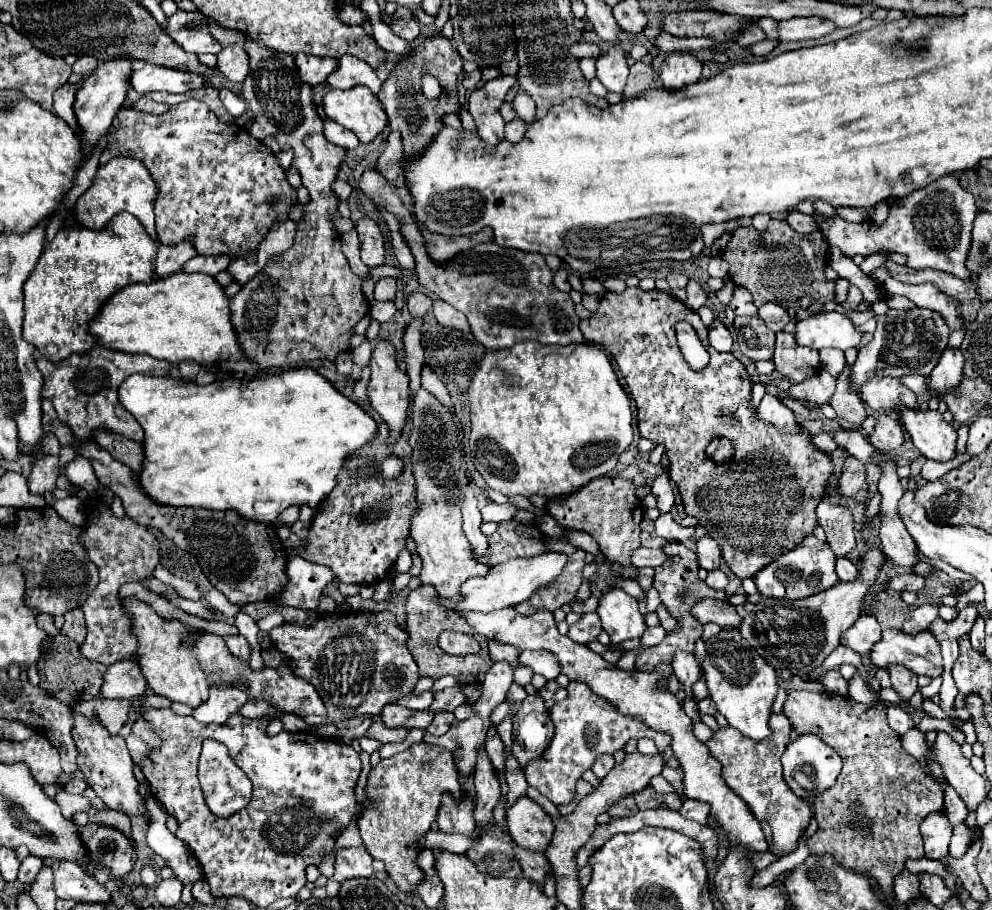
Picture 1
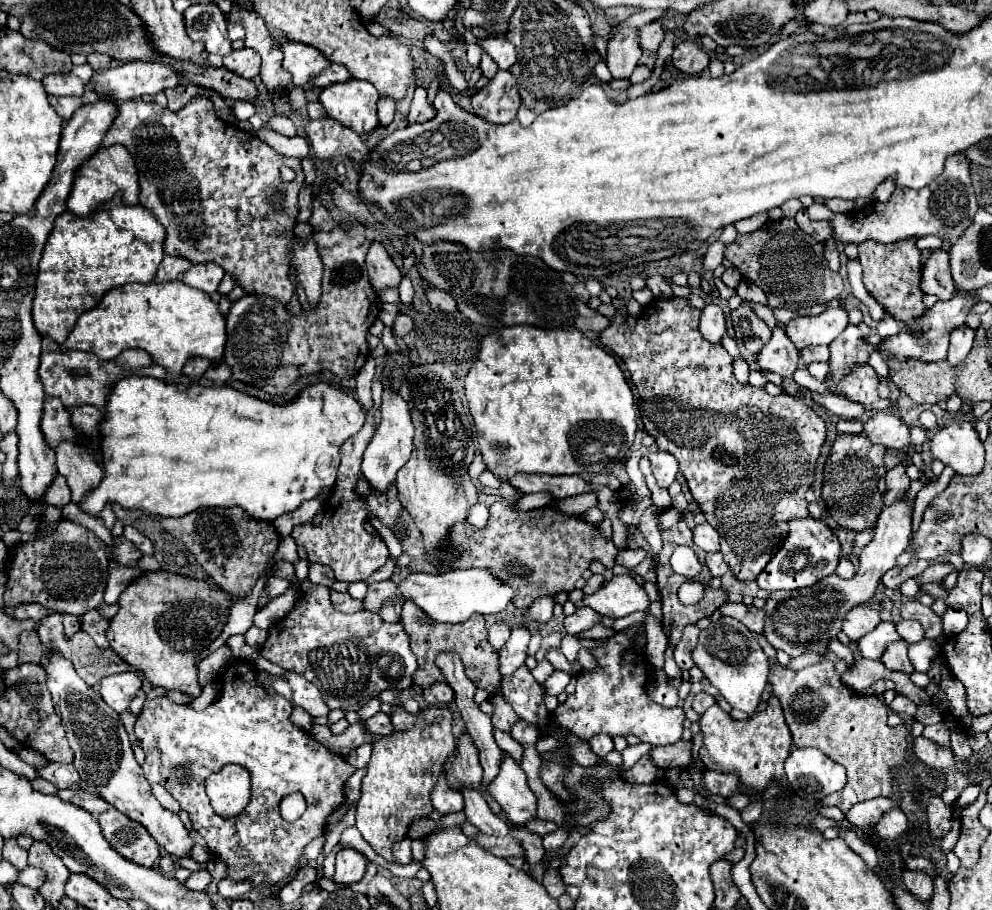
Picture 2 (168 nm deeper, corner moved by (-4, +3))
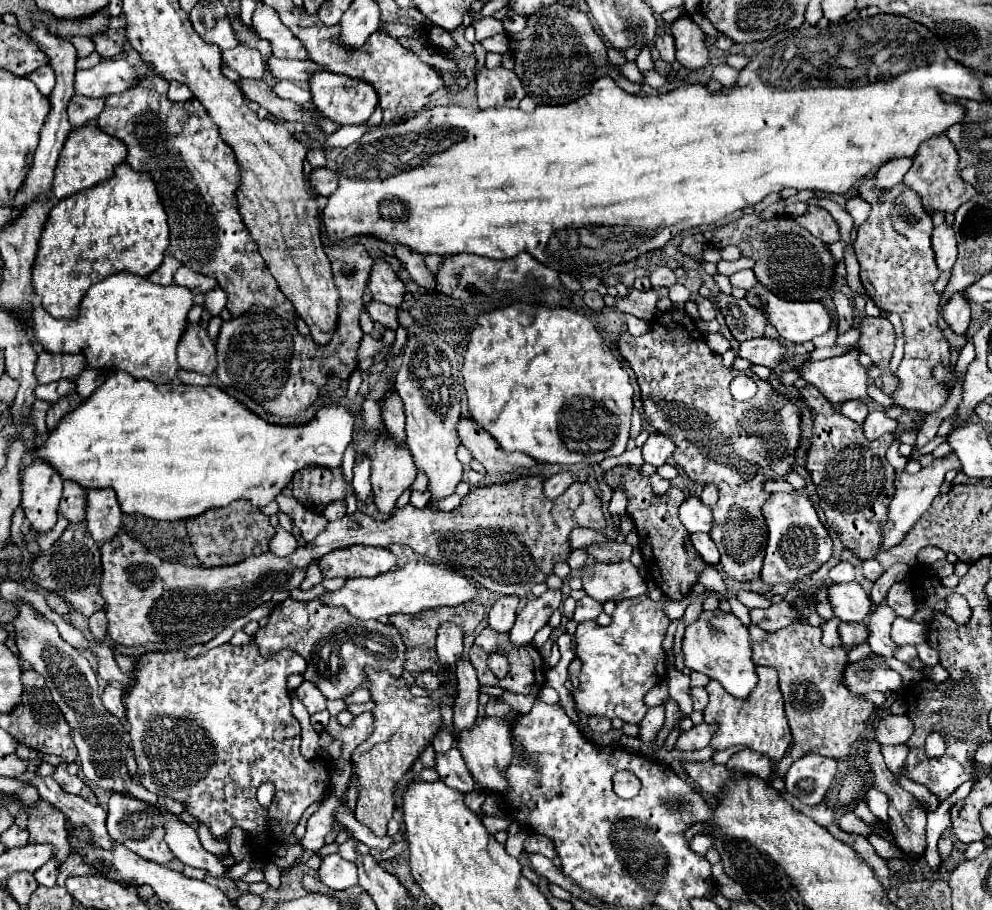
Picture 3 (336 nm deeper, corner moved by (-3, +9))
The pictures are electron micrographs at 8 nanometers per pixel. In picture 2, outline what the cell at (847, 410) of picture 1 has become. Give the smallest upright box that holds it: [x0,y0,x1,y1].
[828,324,876,382]

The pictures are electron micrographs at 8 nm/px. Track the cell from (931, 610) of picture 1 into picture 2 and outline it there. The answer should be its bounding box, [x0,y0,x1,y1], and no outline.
[896,620,924,644]

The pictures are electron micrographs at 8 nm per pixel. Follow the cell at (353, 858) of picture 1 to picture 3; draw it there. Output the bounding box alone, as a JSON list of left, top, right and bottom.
[317,854,357,890]

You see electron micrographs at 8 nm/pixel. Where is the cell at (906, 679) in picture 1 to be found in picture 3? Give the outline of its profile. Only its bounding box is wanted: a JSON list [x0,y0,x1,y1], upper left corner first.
[867,604,897,656]

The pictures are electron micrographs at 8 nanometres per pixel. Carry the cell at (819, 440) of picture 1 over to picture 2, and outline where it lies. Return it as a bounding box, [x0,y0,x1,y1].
[836,420,862,434]

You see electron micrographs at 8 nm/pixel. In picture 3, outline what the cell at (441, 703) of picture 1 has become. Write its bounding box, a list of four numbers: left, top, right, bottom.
[415,672,441,690]

